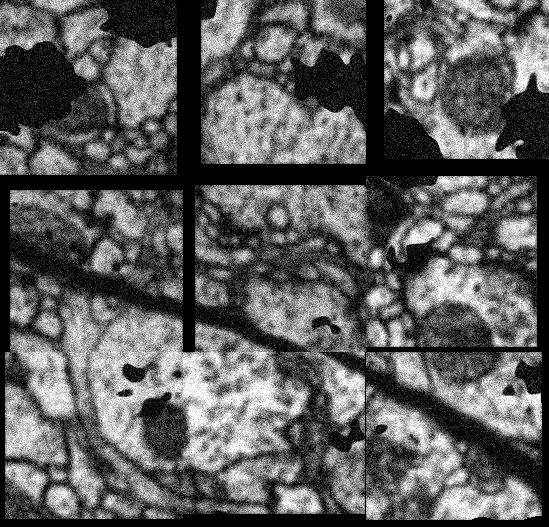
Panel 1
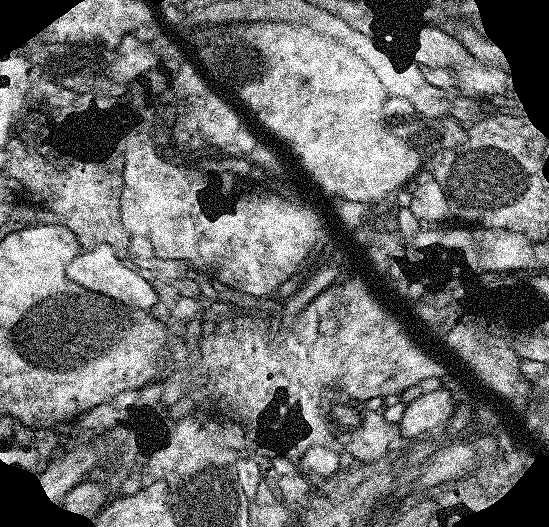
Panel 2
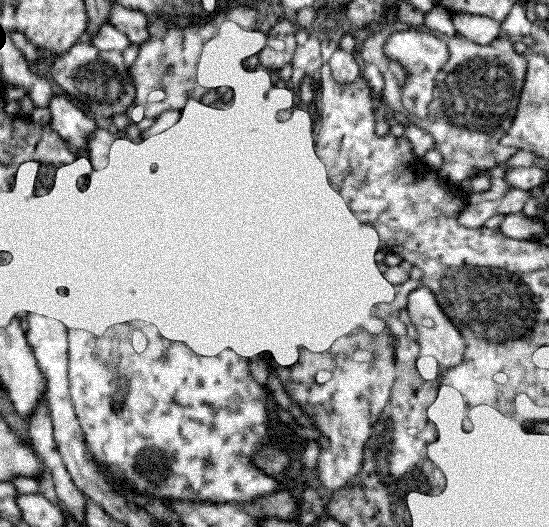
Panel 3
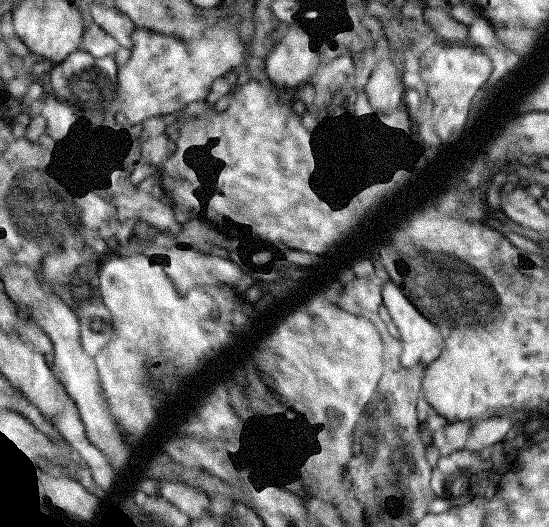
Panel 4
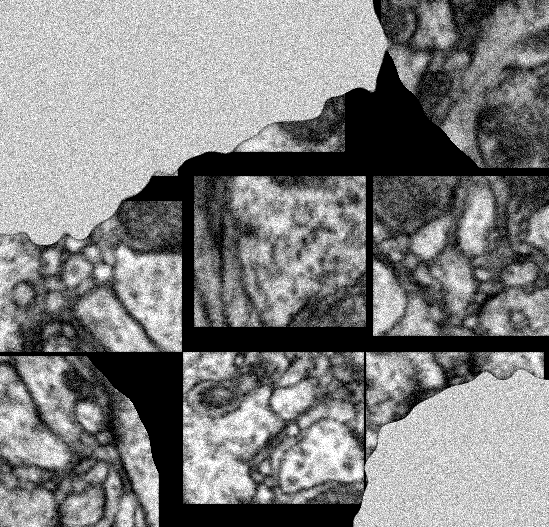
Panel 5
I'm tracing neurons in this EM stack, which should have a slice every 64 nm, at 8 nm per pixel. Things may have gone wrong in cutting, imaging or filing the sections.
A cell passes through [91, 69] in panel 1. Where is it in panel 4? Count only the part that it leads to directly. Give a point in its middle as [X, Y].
[96, 41]

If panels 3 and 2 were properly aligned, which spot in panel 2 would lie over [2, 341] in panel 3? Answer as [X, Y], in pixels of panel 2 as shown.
[435, 49]

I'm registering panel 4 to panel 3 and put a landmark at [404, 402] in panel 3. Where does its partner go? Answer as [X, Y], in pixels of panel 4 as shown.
[388, 394]

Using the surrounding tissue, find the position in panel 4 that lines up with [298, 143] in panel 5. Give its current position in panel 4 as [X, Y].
[492, 319]

